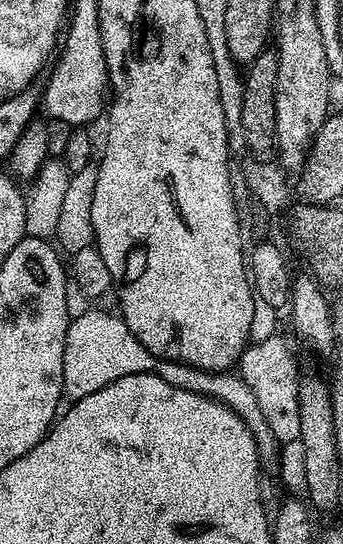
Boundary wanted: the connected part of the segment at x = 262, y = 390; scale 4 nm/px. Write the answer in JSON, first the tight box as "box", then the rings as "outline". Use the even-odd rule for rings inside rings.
{"box":[238,334,300,444],"outline":[[[277,334],[268,340],[247,345],[238,363],[239,375],[242,380],[248,382],[248,386],[252,386],[264,420],[268,422],[274,439],[280,444],[299,440],[300,434],[300,371],[298,372],[296,356],[289,342],[282,336]]]}

